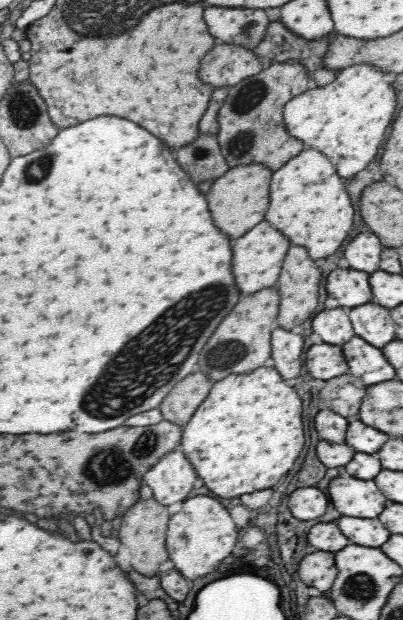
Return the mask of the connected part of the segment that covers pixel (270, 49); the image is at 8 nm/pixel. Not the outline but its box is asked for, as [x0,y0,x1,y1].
[254,22,337,87]

